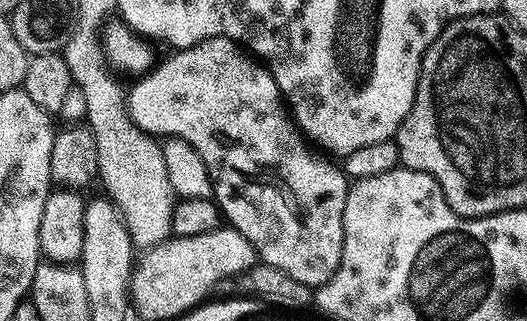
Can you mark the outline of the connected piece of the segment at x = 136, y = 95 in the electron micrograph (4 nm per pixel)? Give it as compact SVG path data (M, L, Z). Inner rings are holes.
M213 37L204 39L187 49L171 52L169 55L171 57L167 61L159 60L154 68L141 74L135 80L138 82L134 86L129 86L126 94L126 106L130 112L130 121L136 123L136 127L140 127L140 131L149 133L155 139L167 137L184 139L198 152L200 159L204 159L204 167L208 167L208 175L214 184L212 197L218 202L218 208L221 209L223 218L228 222L229 228L240 231L240 235L244 235L244 239L248 239L248 243L252 243L257 260L261 264L280 267L280 271L284 271L284 275L292 275L292 279L300 279L300 283L311 287L317 287L323 285L325 281L330 281L336 267L340 267L340 255L344 247L344 203L348 188L346 174L329 156L319 155L311 148L293 116L288 112L288 106L282 99L282 92L278 90L274 76L261 60L255 59L235 41L229 41L226 37Z

